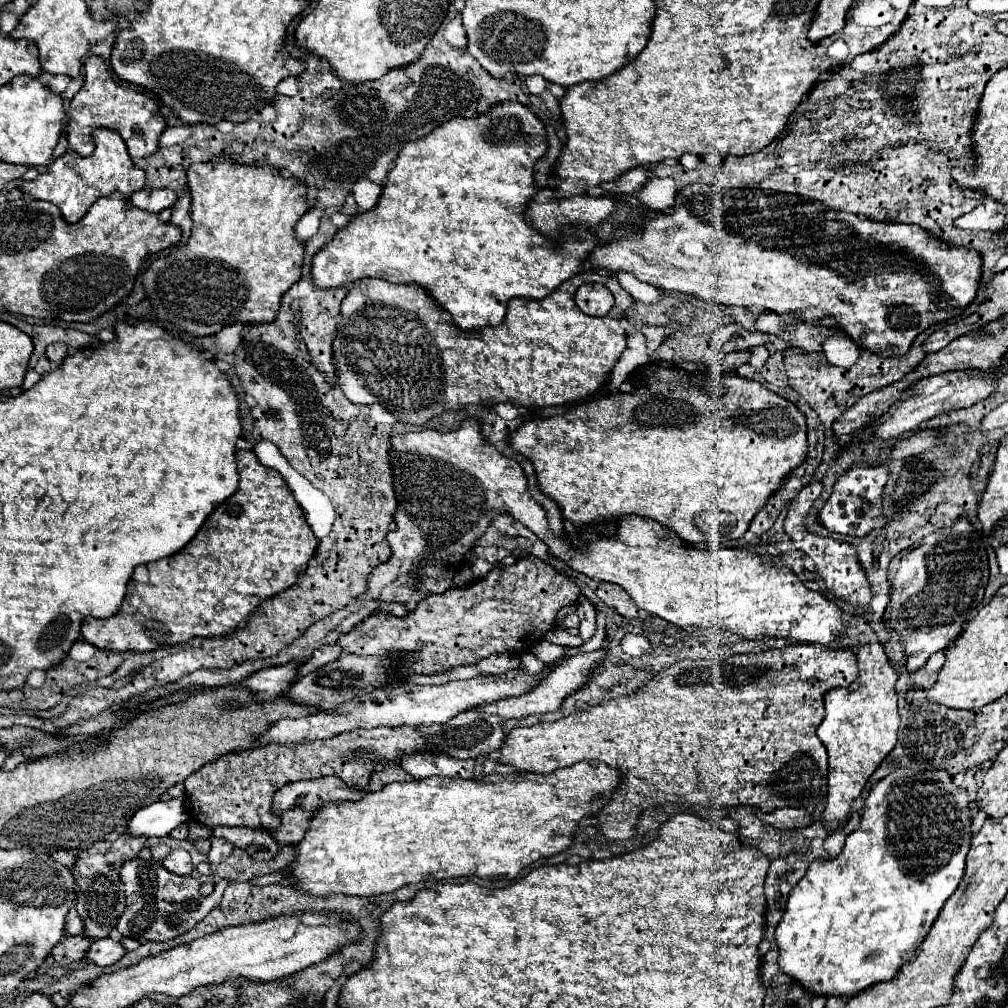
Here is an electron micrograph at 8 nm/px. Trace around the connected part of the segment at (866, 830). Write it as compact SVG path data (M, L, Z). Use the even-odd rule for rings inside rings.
M894 769L888 777L884 777L882 781L878 781L868 799L866 799L866 809L860 821L860 829L850 833L846 837L846 845L842 849L842 853L836 859L828 859L828 861L814 861L804 879L800 879L800 883L792 889L792 895L788 899L788 907L784 911L784 917L776 929L776 943L778 943L778 965L780 971L788 977L792 977L792 981L796 981L798 985L802 985L808 993L812 995L822 995L822 997L854 997L860 991L866 991L868 987L882 983L882 981L890 981L898 975L898 971L902 969L902 965L914 955L914 951L920 947L920 943L926 939L932 923L936 921L942 905L946 903L946 899L956 891L958 883L962 881L964 875L964 861L970 849L970 823L972 823L972 813L968 809L968 799L966 799L966 791L956 787L952 777L946 771L926 771L926 773L914 773L912 769ZM890 795L892 795L892 829L890 829Z

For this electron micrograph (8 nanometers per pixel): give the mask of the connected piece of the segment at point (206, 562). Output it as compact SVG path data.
M238 451L238 471L240 471L240 487L238 487L238 491L236 491L230 499L226 499L224 505L220 505L220 507L216 509L216 513L212 513L212 515L204 521L204 525L200 527L200 531L196 533L196 537L194 537L182 551L174 553L172 557L166 557L166 559L160 559L160 561L156 561L156 563L146 565L146 567L148 567L148 573L150 573L150 581L148 581L148 583L136 583L136 581L130 581L130 583L128 583L128 589L126 589L126 597L124 597L124 601L122 601L122 607L120 607L120 611L118 611L114 617L104 619L104 621L98 621L98 619L94 619L94 617L86 617L86 619L82 621L82 637L84 637L88 643L96 645L98 649L110 649L110 651L116 651L116 653L122 653L122 651L140 651L140 653L142 653L142 651L160 649L162 645L186 643L188 639L194 639L194 637L222 637L222 635L232 633L240 623L244 623L244 621L252 615L252 611L254 611L264 599L268 599L268 597L272 597L272 595L276 595L276 593L282 593L282 591L286 591L288 587L292 587L292 585L296 583L296 579L298 579L298 569L302 569L302 567L306 569L306 565L308 565L308 561L314 557L314 551L316 551L316 545L318 545L318 541L316 541L316 537L314 537L310 525L306 523L304 511L302 511L300 505L296 503L296 499L294 499L292 491L288 489L286 481L282 479L282 475L280 475L276 469L264 467L264 465L258 461L258 457L256 457L254 451Z

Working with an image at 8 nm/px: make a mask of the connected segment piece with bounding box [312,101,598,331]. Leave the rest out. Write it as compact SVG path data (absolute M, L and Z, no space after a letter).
M516 101L500 103L490 109L490 115L476 119L450 119L424 139L404 145L384 183L378 205L372 211L354 215L350 223L314 255L314 285L330 289L364 277L380 277L390 283L416 283L446 307L452 321L464 331L500 325L512 297L548 297L584 267L588 255L598 245L598 235L588 229L584 231L584 227L564 227L564 231L560 231L560 243L552 245L548 237L526 223L526 207L536 195L534 165L546 149L544 123Z

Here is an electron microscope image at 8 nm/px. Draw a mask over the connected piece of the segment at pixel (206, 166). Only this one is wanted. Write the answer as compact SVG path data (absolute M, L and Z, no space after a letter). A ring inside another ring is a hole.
M228 157L192 165L188 183L192 193L192 235L186 247L180 247L168 259L154 261L142 279L158 319L196 337L216 335L232 323L272 323L278 317L282 295L302 277L306 247L296 239L294 227L308 211L306 185L300 179L280 175L272 165L242 165Z

